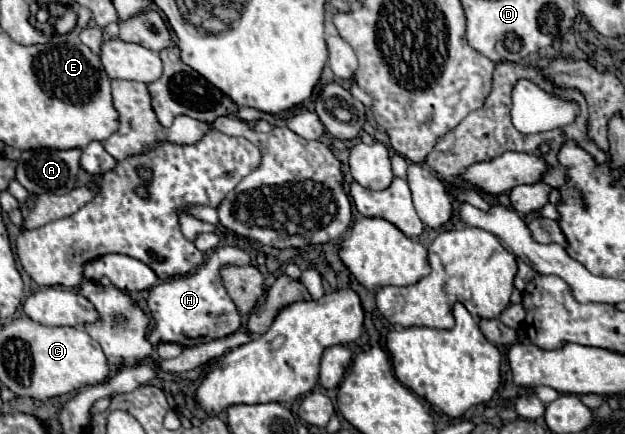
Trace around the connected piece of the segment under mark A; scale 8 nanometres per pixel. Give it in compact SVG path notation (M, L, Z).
M27 150L17 162L17 182L31 194L67 194L75 188L81 150Z

